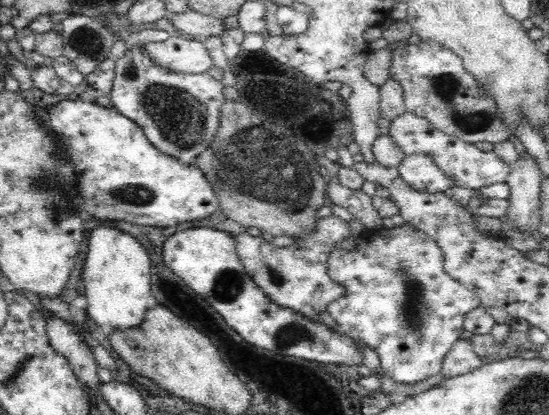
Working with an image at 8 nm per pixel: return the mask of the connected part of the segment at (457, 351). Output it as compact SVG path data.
M457 340L445 355L440 374L445 378L465 375L481 365L482 358L473 351L471 340Z

